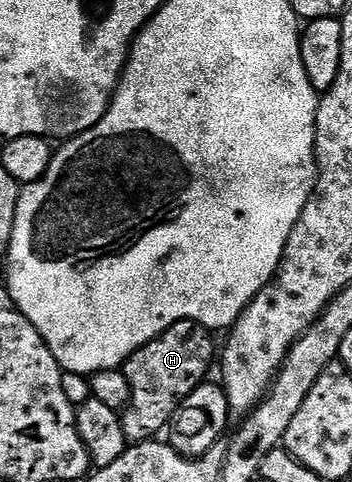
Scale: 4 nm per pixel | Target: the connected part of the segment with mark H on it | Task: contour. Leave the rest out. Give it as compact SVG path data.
M178 321L173 323L173 327L169 327L161 335L157 335L157 339L153 339L149 343L145 343L145 347L141 347L132 357L123 364L122 371L129 379L129 387L131 388L131 401L127 408L122 410L123 426L125 427L125 435L128 442L138 443L140 441L149 441L160 436L159 433L170 426L171 421L175 418L175 413L179 410L179 405L192 391L208 380L207 372L211 369L211 360L217 357L217 341L213 338L212 330L207 329L203 325L197 324L195 321Z

